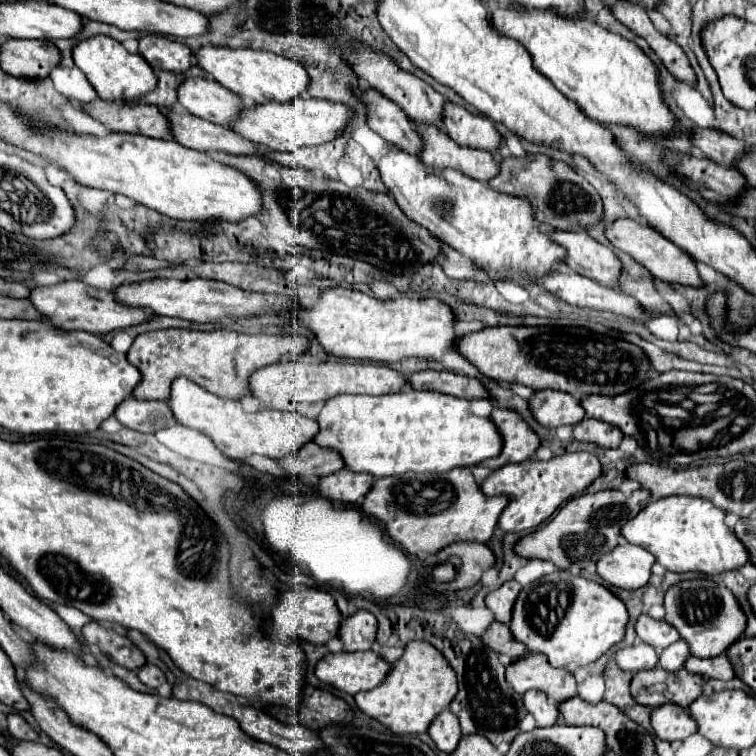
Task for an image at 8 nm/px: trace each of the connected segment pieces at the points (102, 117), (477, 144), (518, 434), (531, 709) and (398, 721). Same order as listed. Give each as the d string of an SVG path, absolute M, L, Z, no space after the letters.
M103 100L89 102L87 114L103 122L113 132L141 134L149 138L173 138L171 122L163 110L145 104L107 104Z
M447 102L447 108L443 112L443 124L447 134L457 144L473 150L493 152L501 146L501 140L503 140L489 118L471 114L469 110L451 102Z
M495 408L491 412L491 420L493 420L493 424L497 426L497 430L501 434L503 448L501 448L499 456L493 456L493 458L483 460L479 466L489 468L489 470L497 470L503 464L523 462L523 460L531 458L531 454L539 446L539 438L525 424L525 420L517 412Z
M527 690L523 694L523 706L529 714L535 716L537 726L551 726L551 724L555 724L557 716L559 716L557 704L551 704L547 700L547 696L539 690Z
M409 642L403 656L391 666L379 688L355 694L355 702L361 712L379 720L395 734L421 734L429 728L431 720L447 708L455 698L457 678L443 654L429 642Z

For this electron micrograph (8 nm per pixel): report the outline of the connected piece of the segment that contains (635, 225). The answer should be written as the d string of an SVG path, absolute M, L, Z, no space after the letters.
M629 218L629 220L617 220L611 226L605 228L605 236L609 238L609 242L627 252L629 256L633 256L639 264L643 264L657 280L661 282L669 282L669 284L681 284L681 286L693 286L693 288L701 288L705 286L701 274L697 272L697 264L695 260L683 252L679 246L675 246L673 242L665 240L663 236L659 236L659 232L655 232L651 226L643 224L643 220L639 218Z

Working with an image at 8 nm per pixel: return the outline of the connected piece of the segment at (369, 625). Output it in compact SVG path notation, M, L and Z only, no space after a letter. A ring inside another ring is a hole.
M357 610L349 618L345 618L339 626L339 640L343 642L343 650L357 652L357 650L369 650L375 642L375 630L377 620L367 610Z

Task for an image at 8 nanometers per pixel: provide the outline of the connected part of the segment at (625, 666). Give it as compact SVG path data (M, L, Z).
M633 644L629 648L617 650L615 652L615 662L621 670L627 672L639 672L639 670L647 670L647 668L655 668L657 666L657 650L651 648L649 644Z

